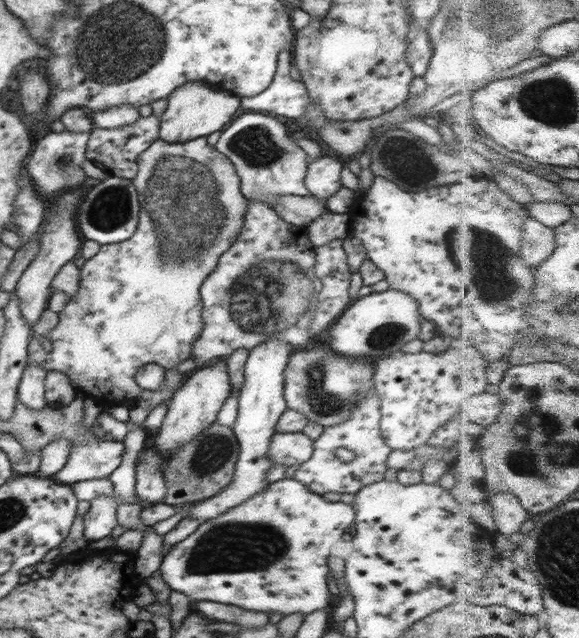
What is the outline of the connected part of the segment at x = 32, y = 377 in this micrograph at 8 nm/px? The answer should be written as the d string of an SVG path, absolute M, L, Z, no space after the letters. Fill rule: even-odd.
M26 363L23 376L19 380L17 398L31 410L45 410L48 408L44 395L44 380L47 374L45 368L35 364Z

